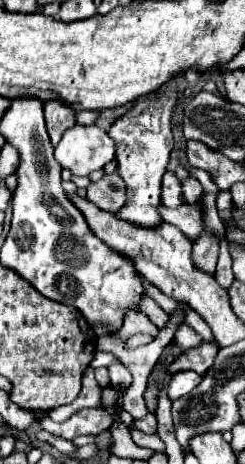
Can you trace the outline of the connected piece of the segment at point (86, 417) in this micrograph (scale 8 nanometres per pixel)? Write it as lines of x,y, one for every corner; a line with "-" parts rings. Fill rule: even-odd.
84,408
74,413
64,423
54,423
50,417
42,419
42,427
56,437
64,437
72,441
80,435
98,435
112,425
112,417
103,408

